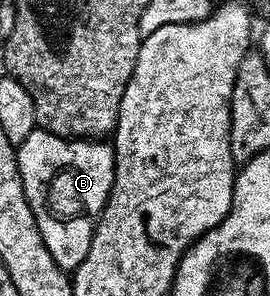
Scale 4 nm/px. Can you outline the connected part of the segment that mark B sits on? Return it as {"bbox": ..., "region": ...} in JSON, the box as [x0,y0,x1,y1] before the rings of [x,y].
{"bbox":[16,127,116,271],"region":[[[38,127],[30,135],[26,135],[24,142],[16,149],[16,162],[24,184],[24,197],[32,209],[46,251],[50,251],[54,263],[58,263],[60,269],[75,271],[90,251],[97,220],[104,212],[104,204],[112,193],[116,174],[115,148],[104,139],[69,139],[47,133],[45,129]]]}

